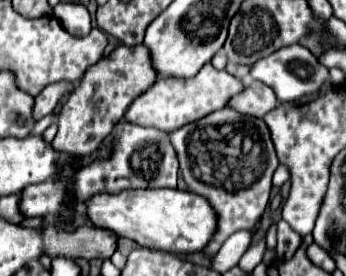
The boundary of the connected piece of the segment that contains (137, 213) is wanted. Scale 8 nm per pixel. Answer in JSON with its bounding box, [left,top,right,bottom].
[85,188,217,254]

